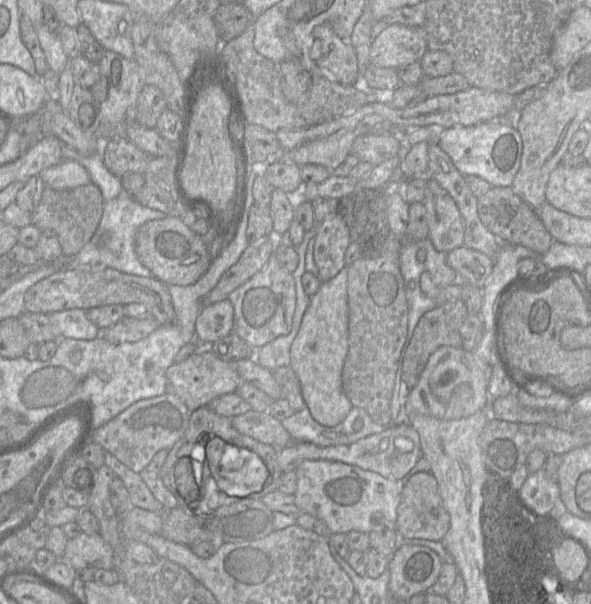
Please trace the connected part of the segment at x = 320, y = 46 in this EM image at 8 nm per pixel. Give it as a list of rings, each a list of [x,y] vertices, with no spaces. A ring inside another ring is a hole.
[[[327,23],[315,27],[313,37],[311,59],[322,74],[341,85],[360,83],[357,55],[350,43],[344,43]]]

